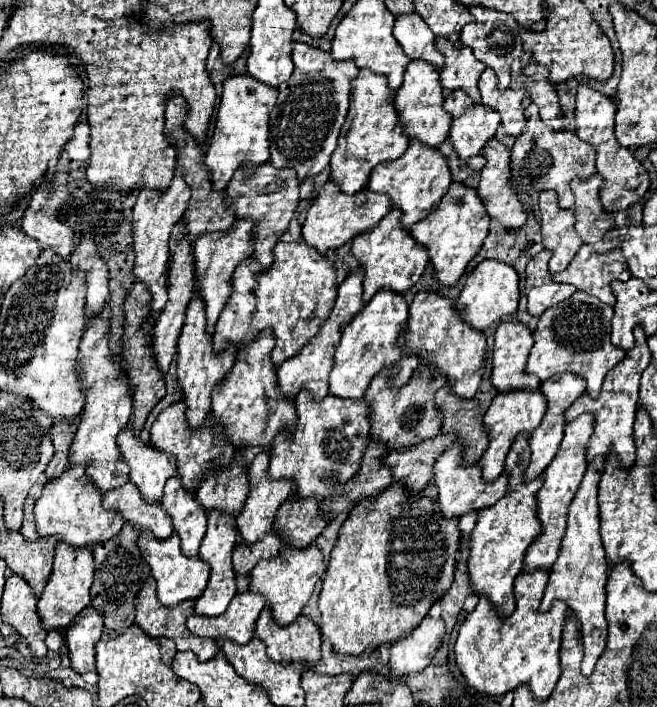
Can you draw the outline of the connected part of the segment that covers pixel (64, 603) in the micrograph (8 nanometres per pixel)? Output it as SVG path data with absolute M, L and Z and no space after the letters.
M57 545L51 577L37 601L37 615L45 631L65 629L73 617L91 603L89 589L93 583L93 569L93 555L89 549L65 549L65 545Z

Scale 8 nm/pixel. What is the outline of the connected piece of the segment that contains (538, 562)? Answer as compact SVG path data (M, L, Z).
M581 415L577 421L565 425L565 435L561 441L561 447L549 467L543 471L543 487L537 491L537 519L541 523L541 533L533 539L533 543L525 551L523 559L523 571L535 571L535 569L545 569L549 571L553 563L559 557L561 551L561 539L565 535L565 521L567 521L567 509L581 485L583 473L585 473L585 445L593 433L593 417Z

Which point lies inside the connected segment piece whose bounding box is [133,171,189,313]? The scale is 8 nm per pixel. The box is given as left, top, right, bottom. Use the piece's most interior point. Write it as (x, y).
(154, 214)

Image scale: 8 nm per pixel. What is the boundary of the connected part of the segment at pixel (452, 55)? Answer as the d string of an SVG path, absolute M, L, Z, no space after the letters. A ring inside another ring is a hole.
M445 45L443 49L445 55L445 65L441 69L441 87L455 91L461 89L465 91L473 103L481 103L481 95L477 89L477 81L481 73L485 71L485 65L475 59L469 47L453 47Z

